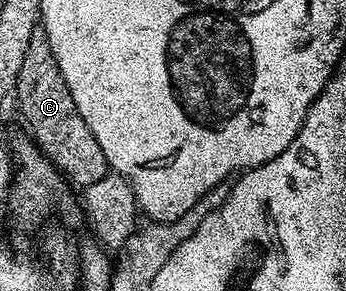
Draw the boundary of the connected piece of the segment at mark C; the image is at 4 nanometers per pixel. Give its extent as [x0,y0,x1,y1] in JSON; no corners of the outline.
[17,29,107,187]

